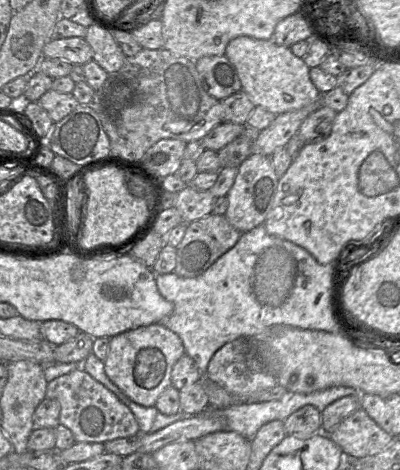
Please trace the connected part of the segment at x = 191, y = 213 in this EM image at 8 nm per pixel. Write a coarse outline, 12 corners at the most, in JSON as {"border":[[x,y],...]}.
{"border":[[187,185],[175,208],[188,224],[212,214],[210,190]]}

